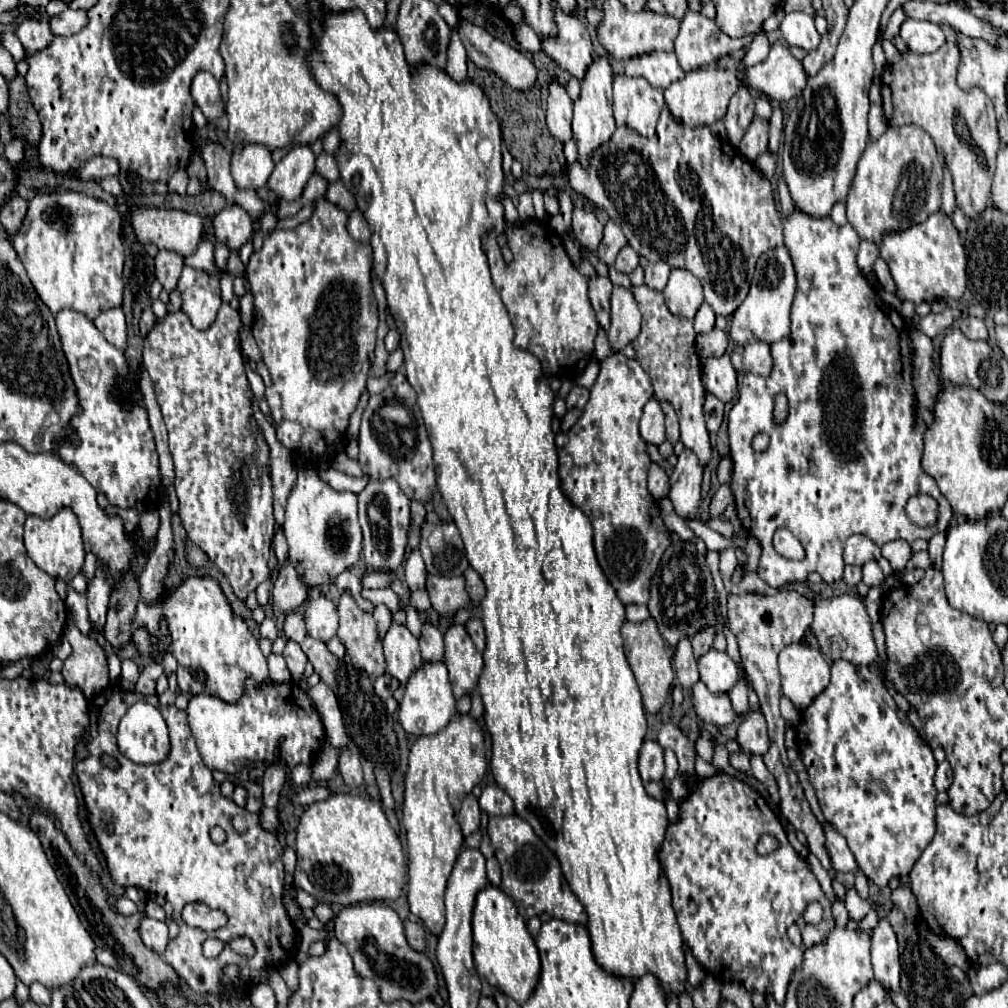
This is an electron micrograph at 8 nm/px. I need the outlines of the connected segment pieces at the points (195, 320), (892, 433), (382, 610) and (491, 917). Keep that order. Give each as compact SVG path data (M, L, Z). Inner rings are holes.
M185 267L177 287L183 293L183 311L189 315L191 323L197 329L207 329L215 321L221 305L219 277Z
M795 209L785 221L783 221L783 233L785 233L785 245L791 253L793 265L795 265L795 273L797 273L797 293L795 293L795 301L793 301L793 309L791 309L791 335L773 343L771 345L771 355L773 355L773 373L769 377L761 377L761 375L743 375L743 385L739 389L739 399L737 403L731 407L731 411L727 416L728 419L728 440L730 447L730 457L733 459L733 479L731 479L731 489L735 499L735 509L737 509L737 517L743 523L743 527L747 529L749 535L757 537L761 543L761 561L759 561L759 577L763 581L767 581L771 587L781 587L789 581L805 581L807 575L811 571L817 571L825 583L835 583L841 579L843 575L843 559L841 559L841 551L843 551L843 543L847 541L847 537L859 533L869 537L873 543L877 543L879 547L885 545L887 541L893 539L905 539L905 541L915 541L915 539L931 539L931 535L935 533L945 533L947 527L951 525L953 519L953 511L951 505L947 503L945 497L941 497L941 491L937 487L937 483L923 471L921 467L921 453L923 453L923 435L927 431L927 425L917 421L915 417L915 403L917 403L917 395L913 389L913 351L911 351L911 343L909 343L909 329L905 319L899 315L897 309L889 307L887 303L881 301L881 297L875 293L875 289L869 285L869 281L865 279L865 275L861 273L861 269L857 267L857 249L859 249L859 235L855 233L855 229L847 223L845 227L837 227L835 223L831 223L829 217L823 219L815 219L799 209ZM777 387L779 393L785 393L789 399L789 417L783 425L775 425L773 421L773 397L777 395ZM757 433L767 433L771 437L769 447L763 453L757 453L751 447L751 441ZM917 493L927 493L933 499L939 501L939 523L937 529L935 527L927 527L927 529L919 529L917 525L913 525L907 515L905 515L905 503L911 495ZM785 527L789 531L793 531L793 535L801 541L807 557L803 561L789 561L785 557L781 557L775 549L773 549L773 533Z
M375 605L375 611L373 611L373 617L377 621L377 629L379 629L379 635L383 637L391 625L391 609L385 607L385 605Z
M487 885L479 891L473 911L473 959L477 973L487 979L491 987L511 995L519 1005L523 1005L535 983L539 981L539 953L533 937L527 931L525 919L517 913L515 903L497 887Z

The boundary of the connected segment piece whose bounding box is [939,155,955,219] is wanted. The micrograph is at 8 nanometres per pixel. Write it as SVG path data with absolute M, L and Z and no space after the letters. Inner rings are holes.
M939 155L941 163L943 163L943 171L945 171L945 177L943 177L943 205L941 205L941 211L943 215L947 215L949 219L953 217L953 211L955 211L955 193L953 193L953 179L951 179L951 173L947 171L945 167L945 161L943 161L943 155Z

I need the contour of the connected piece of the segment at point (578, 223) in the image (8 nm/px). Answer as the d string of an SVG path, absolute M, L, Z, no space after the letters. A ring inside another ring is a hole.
M573 209L573 235L587 249L595 251L603 239L603 223L593 211Z

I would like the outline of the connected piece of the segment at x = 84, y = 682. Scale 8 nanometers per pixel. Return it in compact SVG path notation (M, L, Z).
M73 621L67 623L65 637L73 645L73 653L65 659L61 675L69 687L79 687L87 699L93 699L109 685L105 651L95 639L83 635Z

